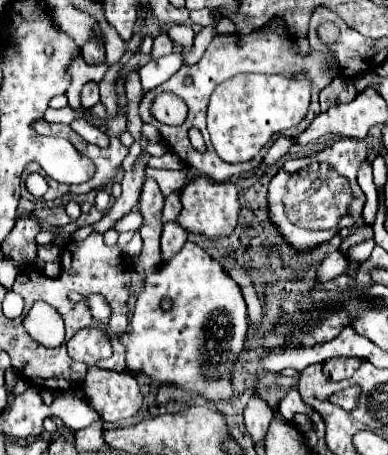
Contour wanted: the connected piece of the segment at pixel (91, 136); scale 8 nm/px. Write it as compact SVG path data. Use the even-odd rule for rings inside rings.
M75 120L75 122L71 124L71 128L73 128L79 136L83 136L87 142L91 142L91 144L97 144L97 146L101 146L101 148L107 148L107 146L109 146L107 134L103 134L101 130L93 128L91 124L87 124L87 122L83 122L83 120Z

